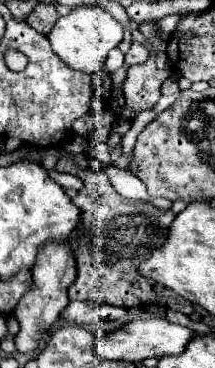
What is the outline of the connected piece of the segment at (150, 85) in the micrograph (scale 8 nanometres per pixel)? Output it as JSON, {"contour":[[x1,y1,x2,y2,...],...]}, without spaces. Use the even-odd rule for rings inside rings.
{"contour":[[155,22,141,24,139,30,149,38,151,46,155,48,155,54,149,54,149,60,141,66,131,66,127,72,127,80,123,84,123,96,125,104,135,110,153,110,161,96,161,84,171,76,171,64,165,54,167,44,163,44,153,34]]}

